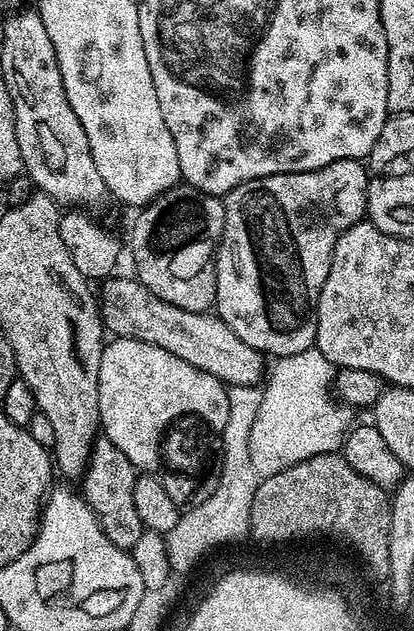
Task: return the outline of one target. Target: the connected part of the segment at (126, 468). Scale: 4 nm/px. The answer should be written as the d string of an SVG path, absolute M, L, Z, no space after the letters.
M95 440L86 475L80 481L80 492L86 505L98 519L100 530L108 538L108 542L112 542L117 548L134 550L141 542L142 536L144 537L140 513L136 510L136 501L132 495L136 491L138 478L139 473L132 466L132 462L128 462L128 458L124 458L124 454L120 454L120 450L116 450L116 446L112 446L110 440Z

